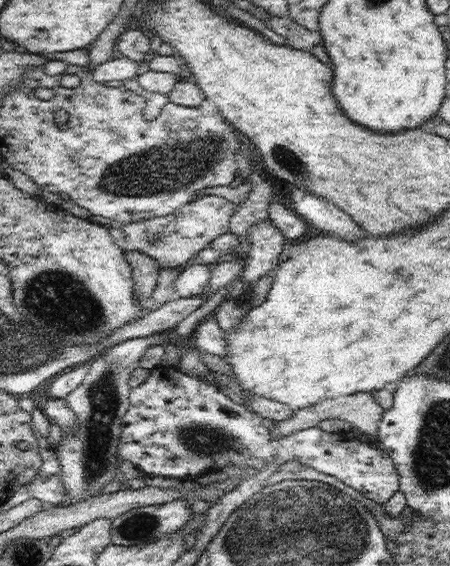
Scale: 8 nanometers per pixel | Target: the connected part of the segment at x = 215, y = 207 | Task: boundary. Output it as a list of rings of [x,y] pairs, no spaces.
[[[204,195],[198,200],[186,203],[182,208],[166,216],[152,216],[148,220],[120,224],[125,232],[119,243],[124,252],[137,250],[147,254],[162,264],[169,271],[171,268],[197,257],[200,250],[210,246],[211,242],[229,231],[230,218],[235,213],[236,205],[223,196]]]

